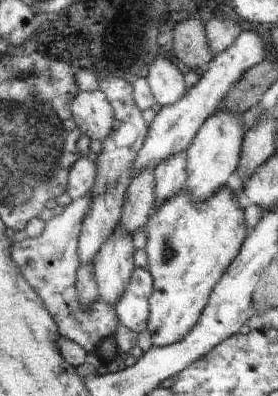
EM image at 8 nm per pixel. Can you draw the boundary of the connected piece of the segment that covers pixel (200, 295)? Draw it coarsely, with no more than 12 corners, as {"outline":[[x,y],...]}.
{"outline":[[235,189],[157,206],[156,347],[197,326],[249,229]]}

